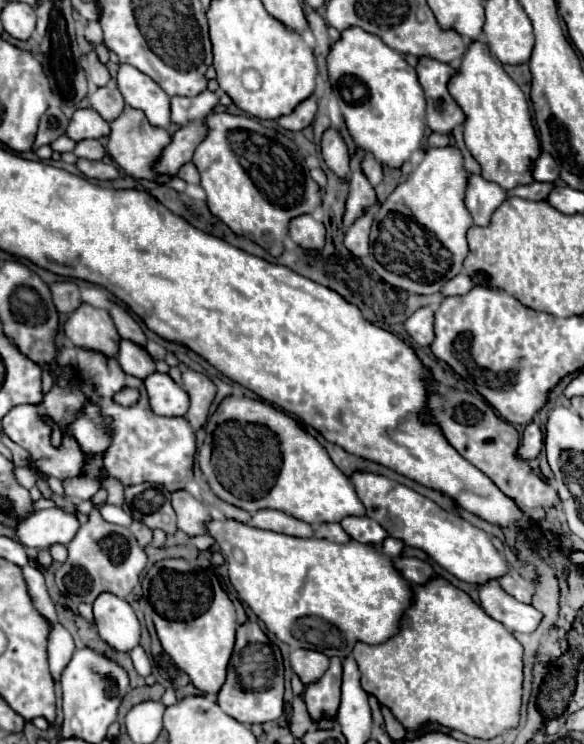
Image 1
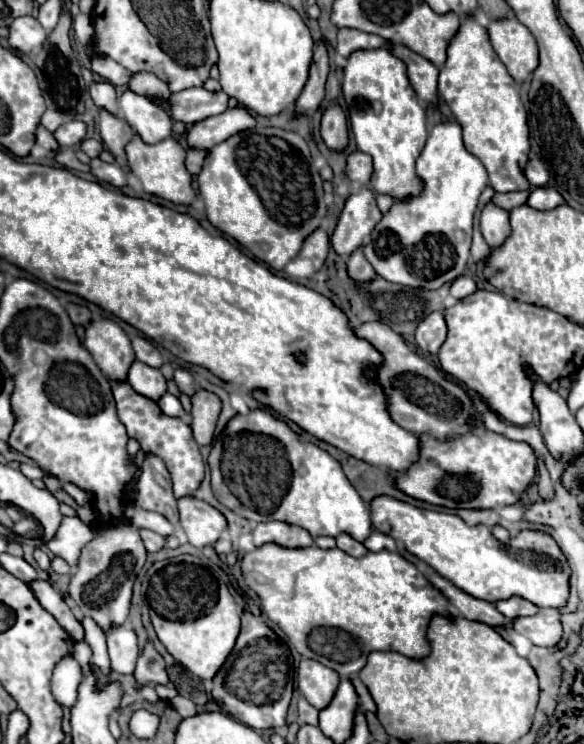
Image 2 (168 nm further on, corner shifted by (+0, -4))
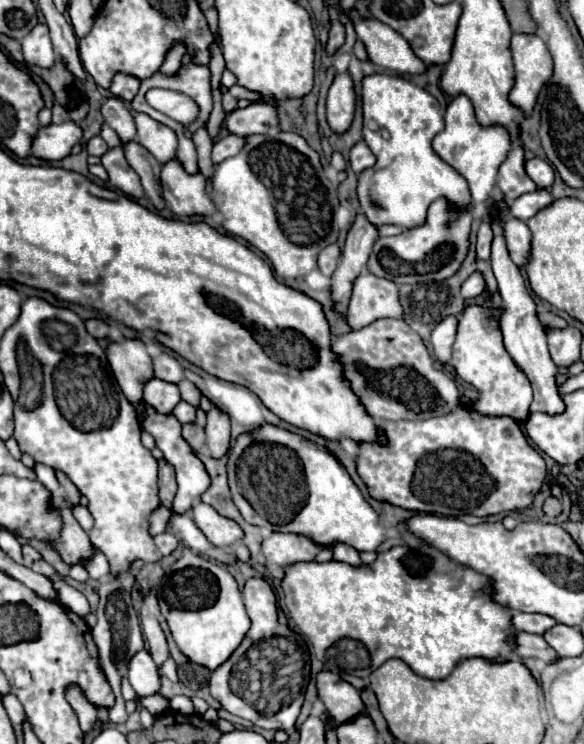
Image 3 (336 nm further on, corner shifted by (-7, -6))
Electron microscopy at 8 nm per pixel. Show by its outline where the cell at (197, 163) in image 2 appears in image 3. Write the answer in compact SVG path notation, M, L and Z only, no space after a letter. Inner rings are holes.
M224 136L222 140L218 140L214 146L212 146L212 164L220 164L222 160L230 158L230 156L236 156L236 152L240 152L240 148L244 146L244 138L240 136Z

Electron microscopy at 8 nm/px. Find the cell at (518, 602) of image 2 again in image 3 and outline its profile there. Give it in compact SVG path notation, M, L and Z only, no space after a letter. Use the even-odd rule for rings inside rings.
M514 612L512 614L512 626L516 630L530 632L530 634L544 634L554 624L556 624L556 620L546 614L528 614L528 612Z

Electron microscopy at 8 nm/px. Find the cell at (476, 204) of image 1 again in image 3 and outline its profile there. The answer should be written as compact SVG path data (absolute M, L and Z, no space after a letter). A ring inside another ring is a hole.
M508 218L504 222L504 238L508 246L508 254L516 266L524 266L530 252L530 230L526 222L518 218Z

